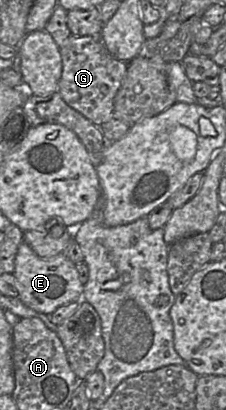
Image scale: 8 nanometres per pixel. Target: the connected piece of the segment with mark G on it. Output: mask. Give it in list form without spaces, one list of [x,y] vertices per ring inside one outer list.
[[[101,34],[91,36],[70,35],[60,47],[62,75],[58,93],[65,103],[92,121],[101,125],[114,114],[114,98],[121,87],[128,62],[114,58],[106,49]]]

